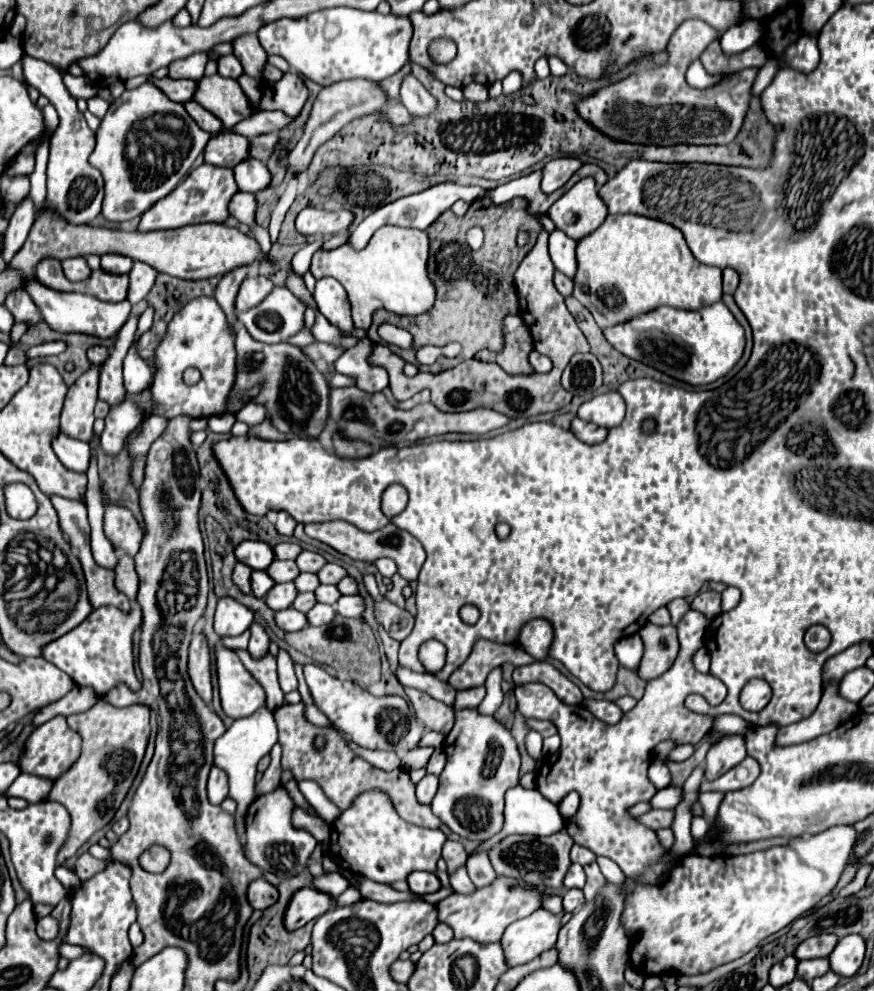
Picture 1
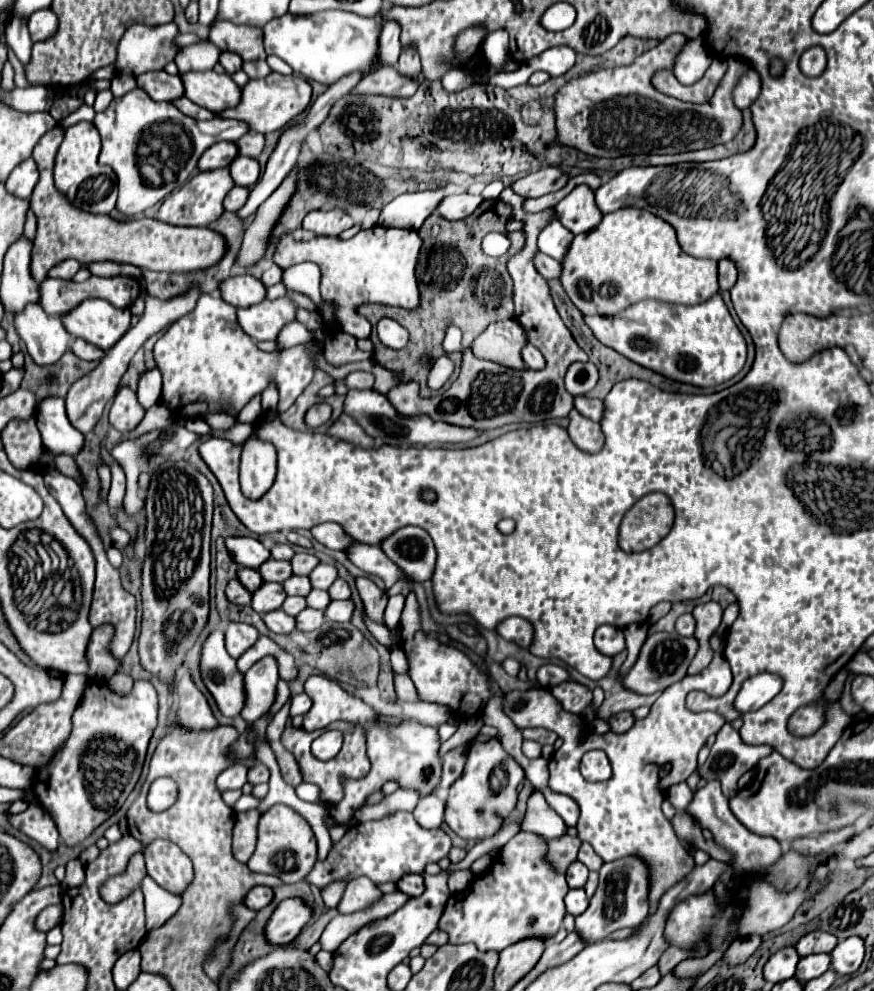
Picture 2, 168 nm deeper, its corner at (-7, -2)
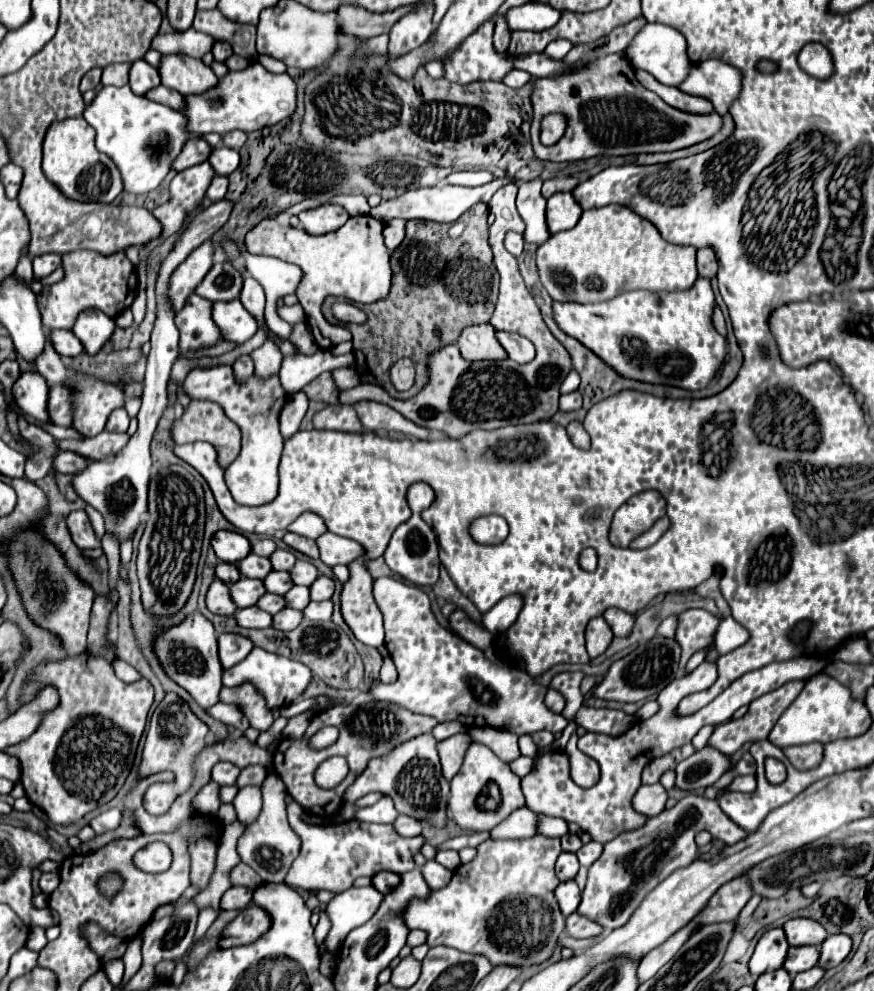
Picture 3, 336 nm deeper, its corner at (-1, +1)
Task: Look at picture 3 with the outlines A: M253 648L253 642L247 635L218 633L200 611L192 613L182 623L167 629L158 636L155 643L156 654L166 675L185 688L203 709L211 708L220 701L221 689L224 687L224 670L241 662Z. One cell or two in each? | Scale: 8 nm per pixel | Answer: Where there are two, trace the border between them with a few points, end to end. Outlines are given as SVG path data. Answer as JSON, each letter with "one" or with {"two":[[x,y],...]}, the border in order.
{"A":{"two":[[218,633],[217,653],[224,669]]}}

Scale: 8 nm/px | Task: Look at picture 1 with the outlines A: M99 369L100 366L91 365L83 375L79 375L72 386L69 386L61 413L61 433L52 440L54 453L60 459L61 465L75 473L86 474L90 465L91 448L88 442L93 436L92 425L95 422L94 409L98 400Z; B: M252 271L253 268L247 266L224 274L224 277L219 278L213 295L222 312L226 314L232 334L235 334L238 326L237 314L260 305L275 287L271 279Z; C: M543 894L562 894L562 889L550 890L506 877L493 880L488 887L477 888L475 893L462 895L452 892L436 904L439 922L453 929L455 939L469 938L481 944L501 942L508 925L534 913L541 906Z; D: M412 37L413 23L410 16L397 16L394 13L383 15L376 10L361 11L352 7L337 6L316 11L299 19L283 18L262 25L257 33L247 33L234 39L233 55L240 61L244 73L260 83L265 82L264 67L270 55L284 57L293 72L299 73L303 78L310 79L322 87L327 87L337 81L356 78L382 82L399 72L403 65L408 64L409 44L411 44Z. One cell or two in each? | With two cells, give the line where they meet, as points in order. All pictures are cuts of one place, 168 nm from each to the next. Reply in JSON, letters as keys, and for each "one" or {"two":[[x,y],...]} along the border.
{"A":{"two":[[61,432],[72,438],[87,442]]},"B":{"two":[[252,272],[241,282],[237,290],[235,296],[236,314]]},"C":"one","D":{"two":[[257,33],[256,36],[259,44],[269,55]]}}

